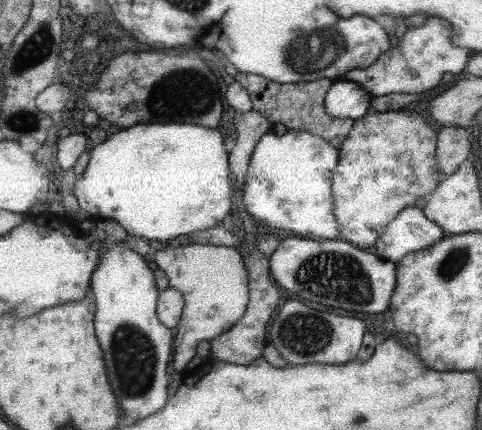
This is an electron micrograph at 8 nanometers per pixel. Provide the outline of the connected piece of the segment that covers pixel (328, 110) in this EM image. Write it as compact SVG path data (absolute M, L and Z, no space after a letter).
M335 80L324 96L325 114L331 118L358 119L371 112L371 96L358 83Z

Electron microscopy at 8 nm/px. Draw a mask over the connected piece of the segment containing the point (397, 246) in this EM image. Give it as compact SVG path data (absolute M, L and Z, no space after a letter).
M419 207L403 209L382 232L375 243L374 253L387 262L399 262L407 254L426 249L446 234L431 222Z

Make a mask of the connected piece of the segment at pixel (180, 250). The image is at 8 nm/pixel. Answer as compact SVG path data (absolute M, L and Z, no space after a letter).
M191 242L176 248L154 246L151 250L153 262L169 279L169 288L177 290L185 300L179 323L174 328L172 358L172 370L183 374L185 366L196 355L200 340L211 340L226 333L243 316L247 306L247 270L235 247Z

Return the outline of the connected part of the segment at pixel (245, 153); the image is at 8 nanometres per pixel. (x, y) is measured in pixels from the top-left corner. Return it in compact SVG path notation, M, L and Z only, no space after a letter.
M254 110L245 113L235 112L234 116L237 138L230 152L230 171L231 178L235 179L236 189L241 192L253 147L263 134L269 133L271 124Z

